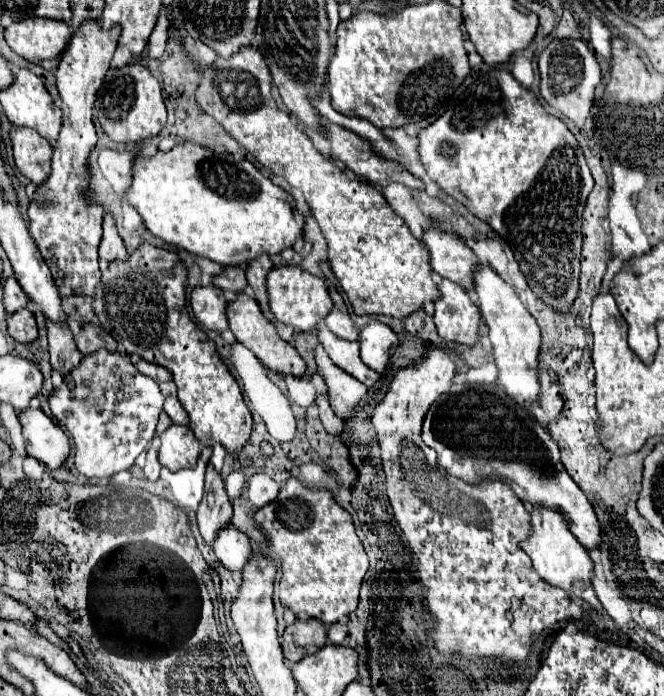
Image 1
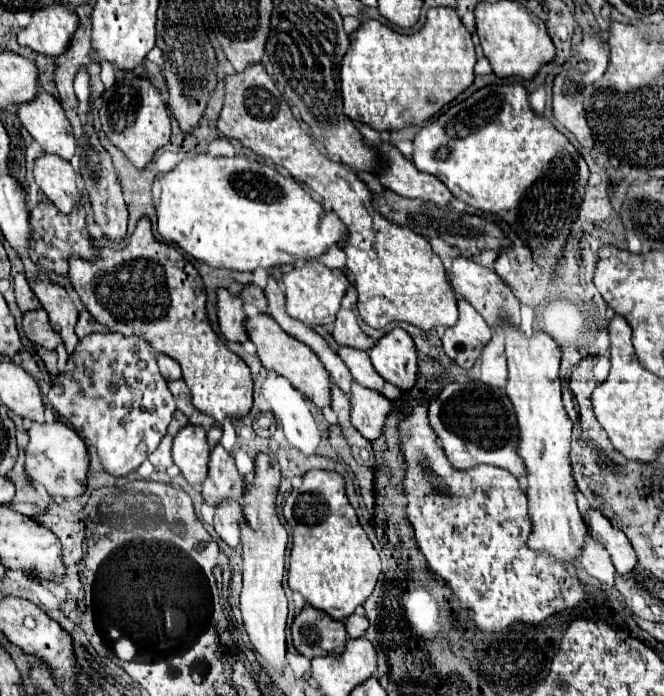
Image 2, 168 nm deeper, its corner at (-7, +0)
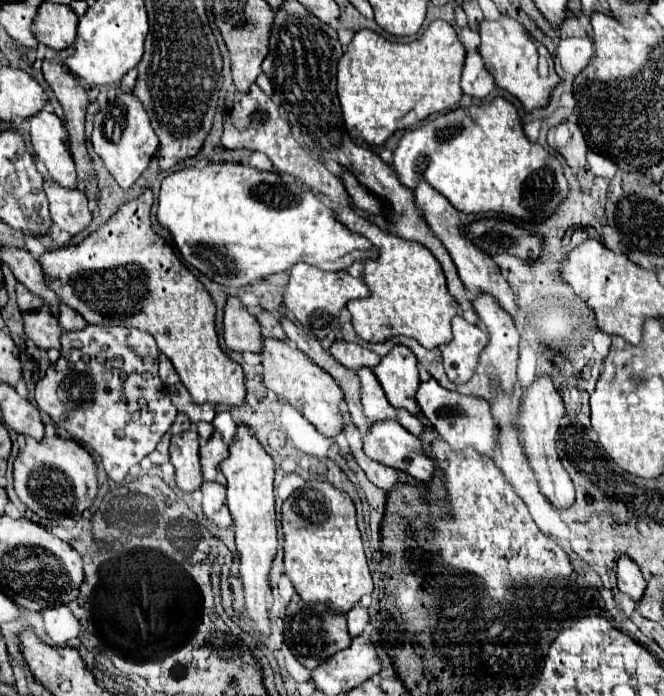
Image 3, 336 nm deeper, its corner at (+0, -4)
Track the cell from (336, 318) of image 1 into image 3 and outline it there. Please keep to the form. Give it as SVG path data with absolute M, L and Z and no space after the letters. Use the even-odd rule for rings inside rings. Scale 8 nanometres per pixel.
M334 341L330 347L330 355L352 371L358 371L362 367L372 369L376 367L376 363L380 363L380 355L360 347L358 343L348 343L348 341Z

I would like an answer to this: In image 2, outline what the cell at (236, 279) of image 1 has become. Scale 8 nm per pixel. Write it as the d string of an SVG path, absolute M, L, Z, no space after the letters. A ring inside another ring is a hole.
M253 283L243 285L239 297L241 297L244 312L247 317L252 317L256 315L256 313L267 313L267 299L265 299L261 287L257 287L257 285L253 285Z

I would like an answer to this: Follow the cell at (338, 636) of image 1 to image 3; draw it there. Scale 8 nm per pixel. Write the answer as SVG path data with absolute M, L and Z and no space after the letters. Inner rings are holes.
M356 605L356 607L352 607L352 611L346 613L346 619L348 619L348 631L350 631L350 635L356 637L356 635L360 635L364 631L364 627L368 623L368 609Z

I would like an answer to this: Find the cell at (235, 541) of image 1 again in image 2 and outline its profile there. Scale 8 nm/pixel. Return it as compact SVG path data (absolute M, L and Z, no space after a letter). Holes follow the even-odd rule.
M223 503L223 507L215 509L213 529L223 539L223 543L235 551L239 551L241 547L241 539L239 539L241 519L243 519L243 511L239 503Z

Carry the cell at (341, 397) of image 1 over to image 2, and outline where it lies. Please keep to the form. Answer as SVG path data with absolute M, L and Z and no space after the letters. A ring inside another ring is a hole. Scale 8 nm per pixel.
M351 383L351 423L357 427L357 431L373 441L381 435L383 421L387 413L391 411L391 401L383 397L379 391L361 387L359 383Z

